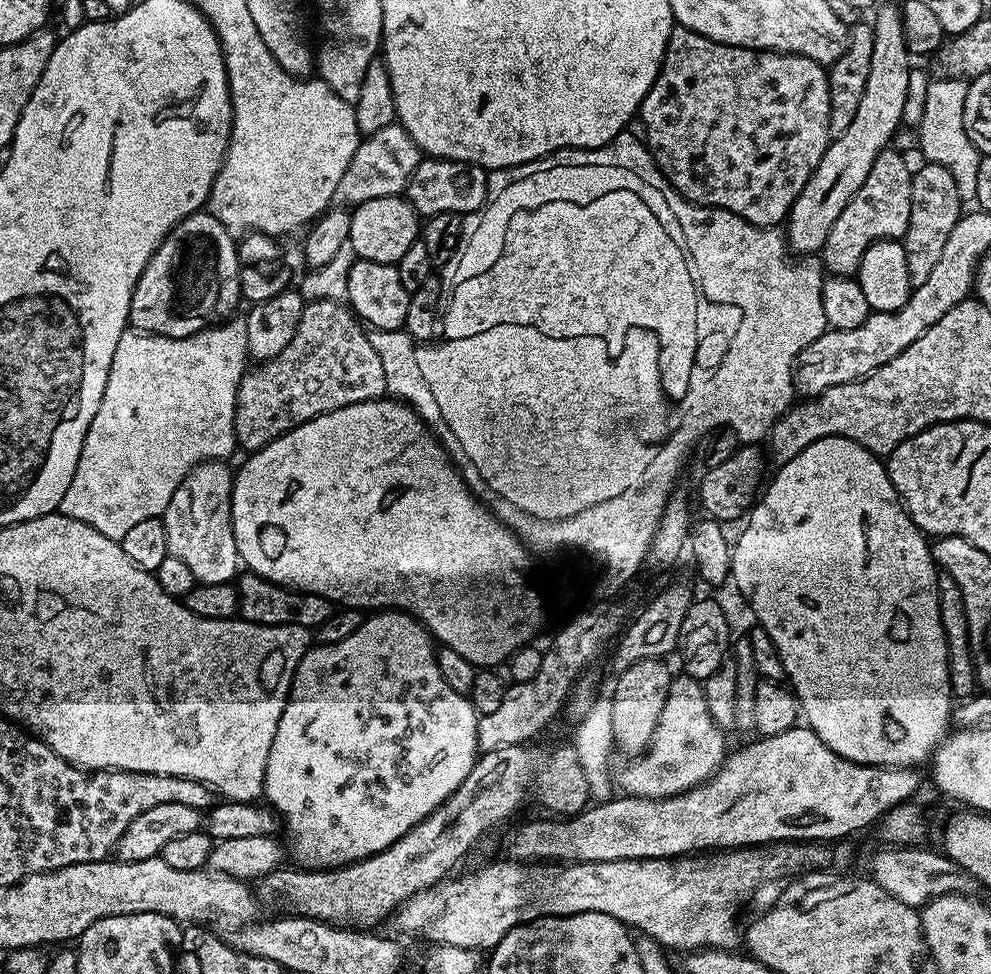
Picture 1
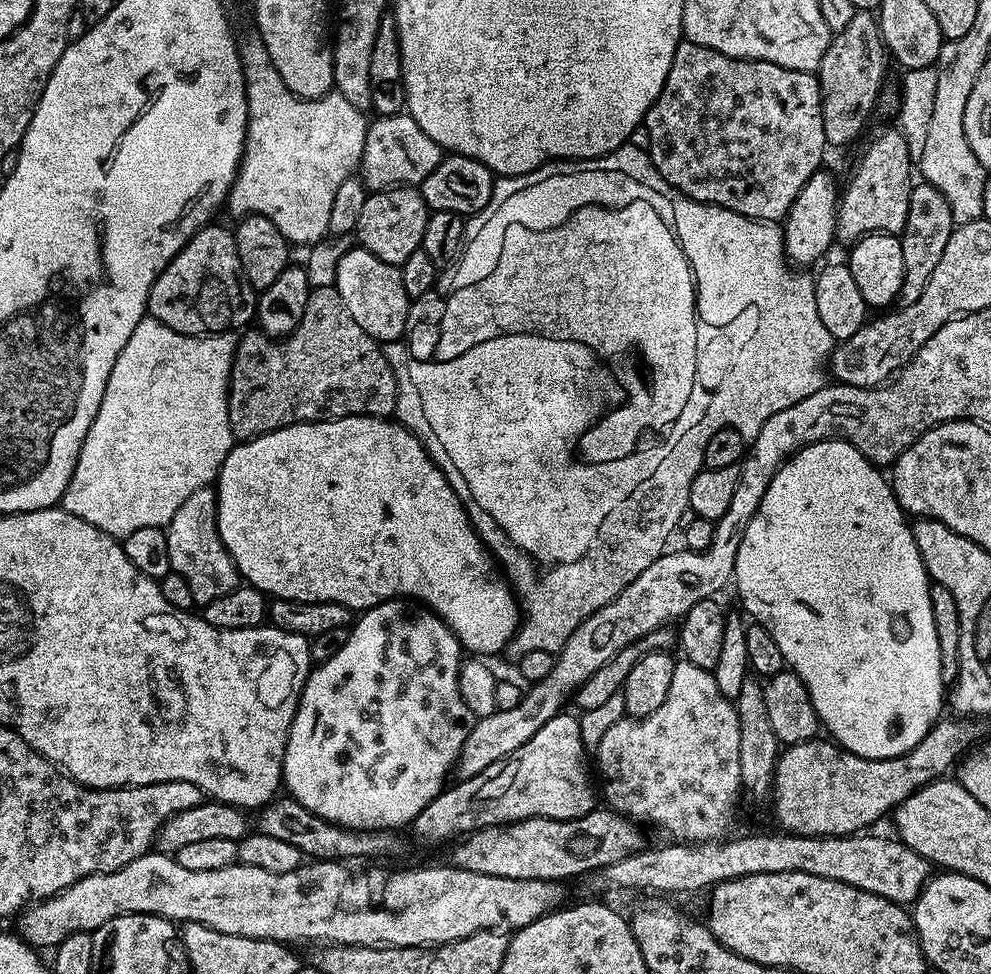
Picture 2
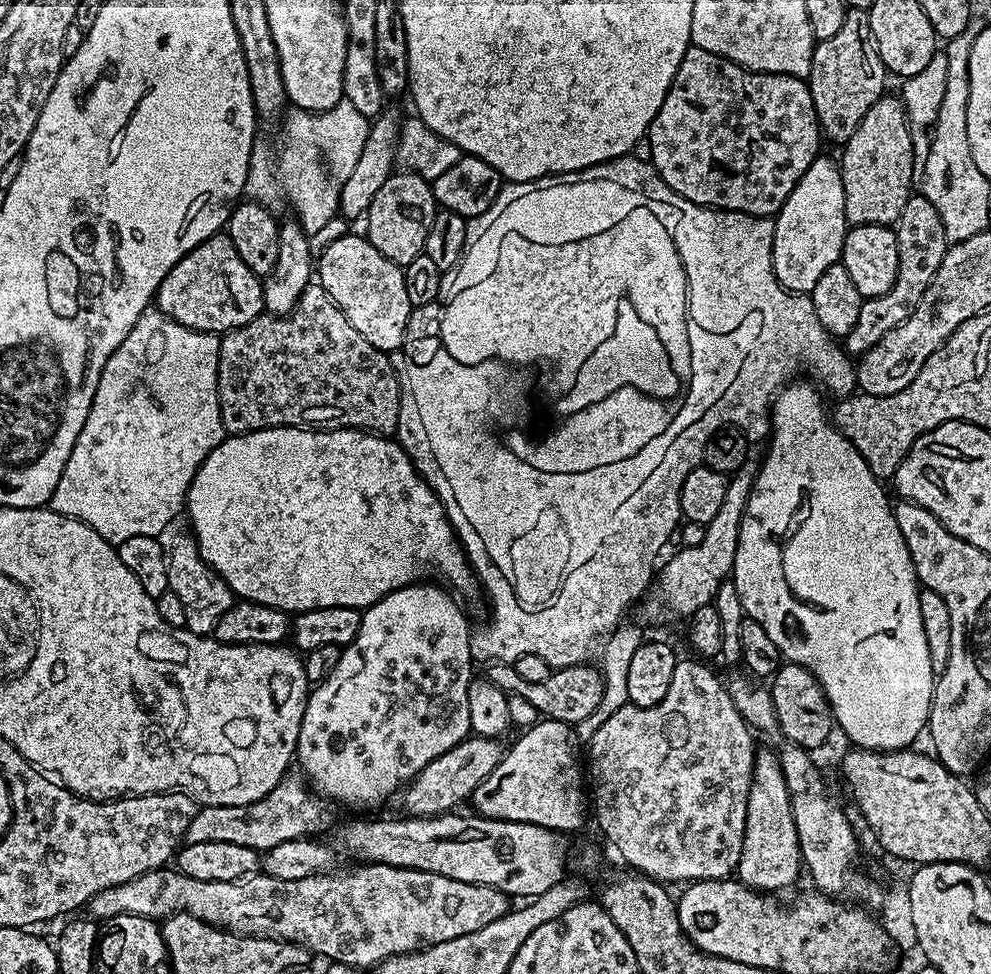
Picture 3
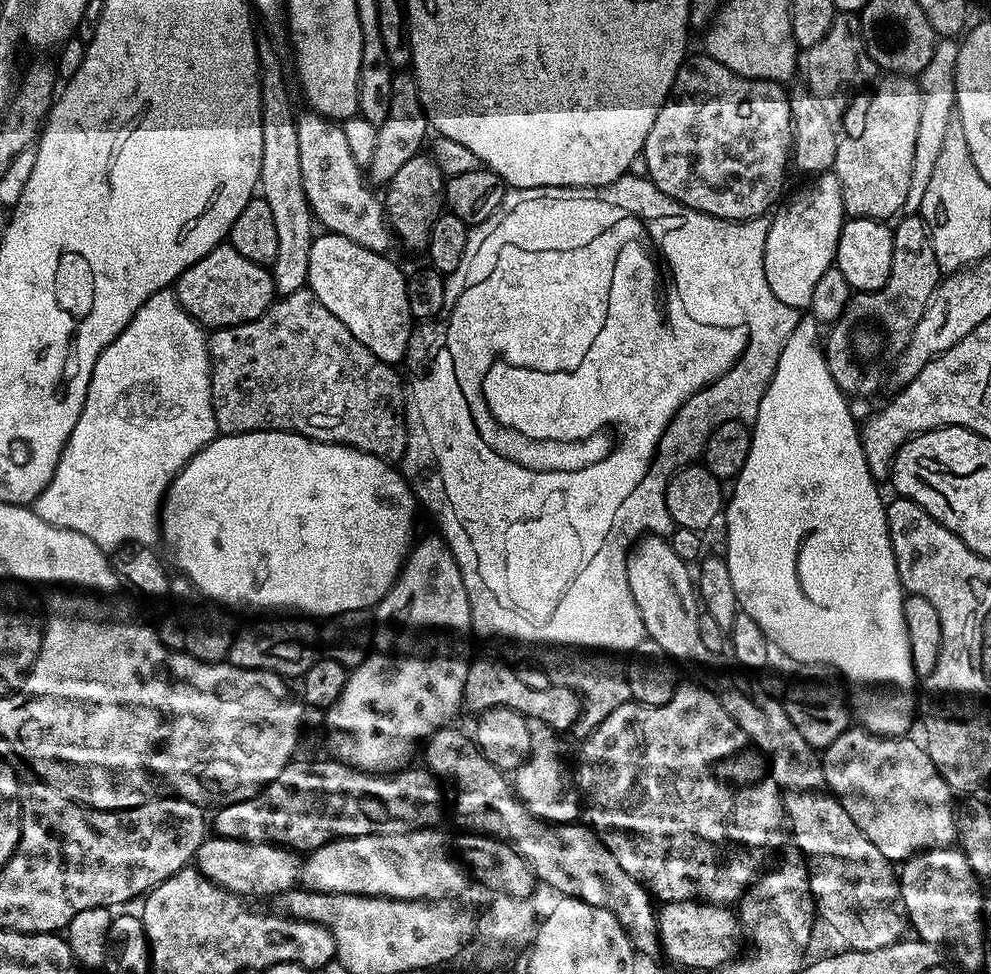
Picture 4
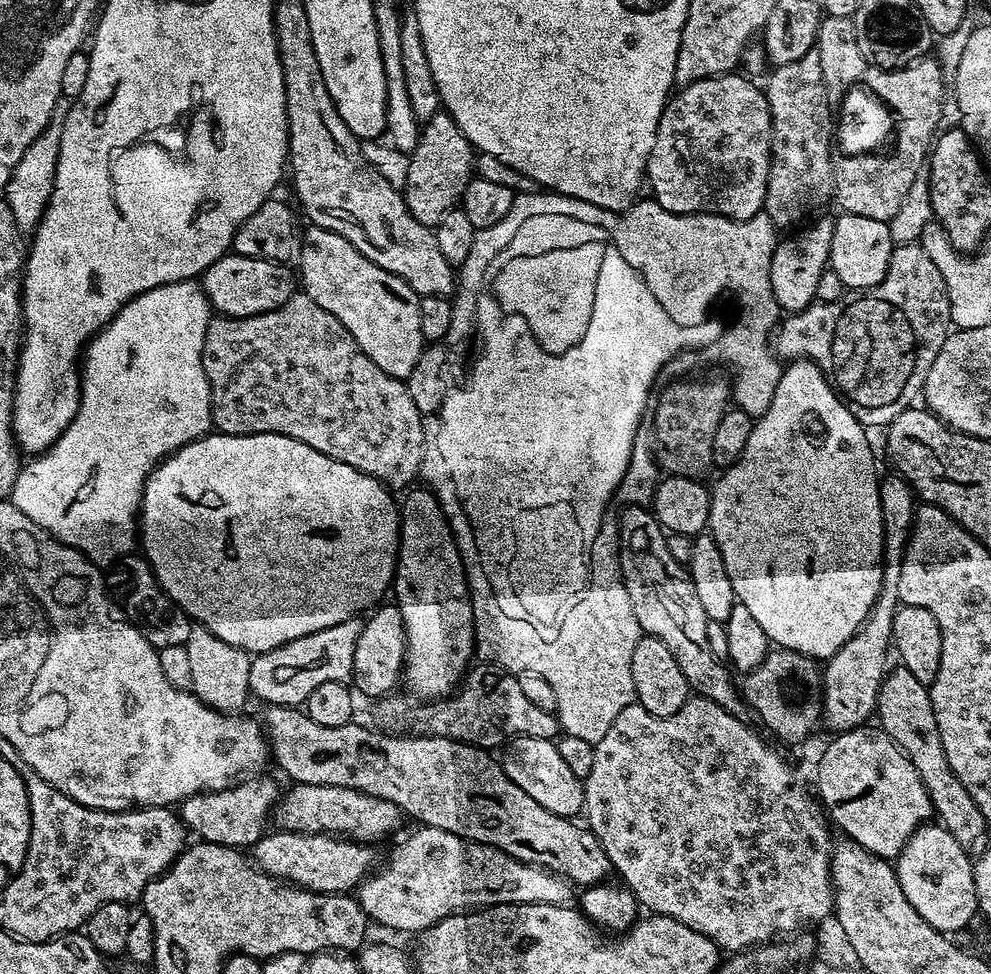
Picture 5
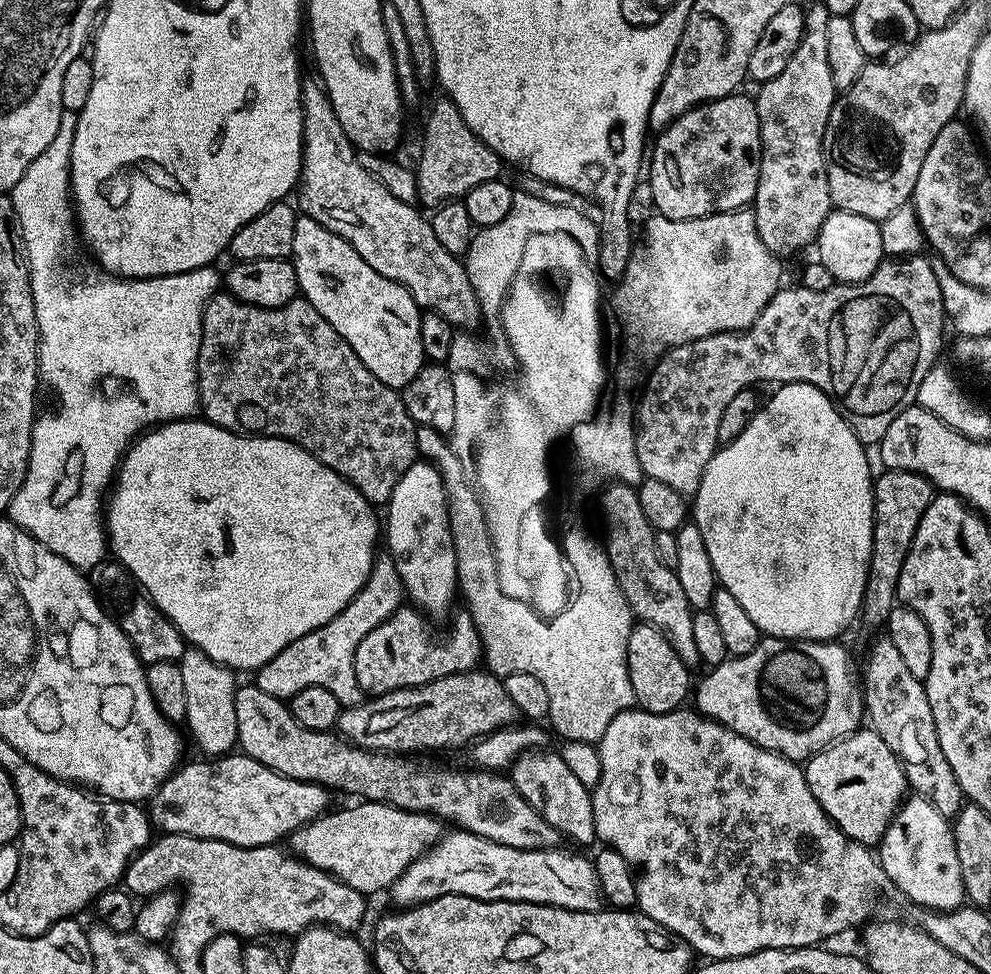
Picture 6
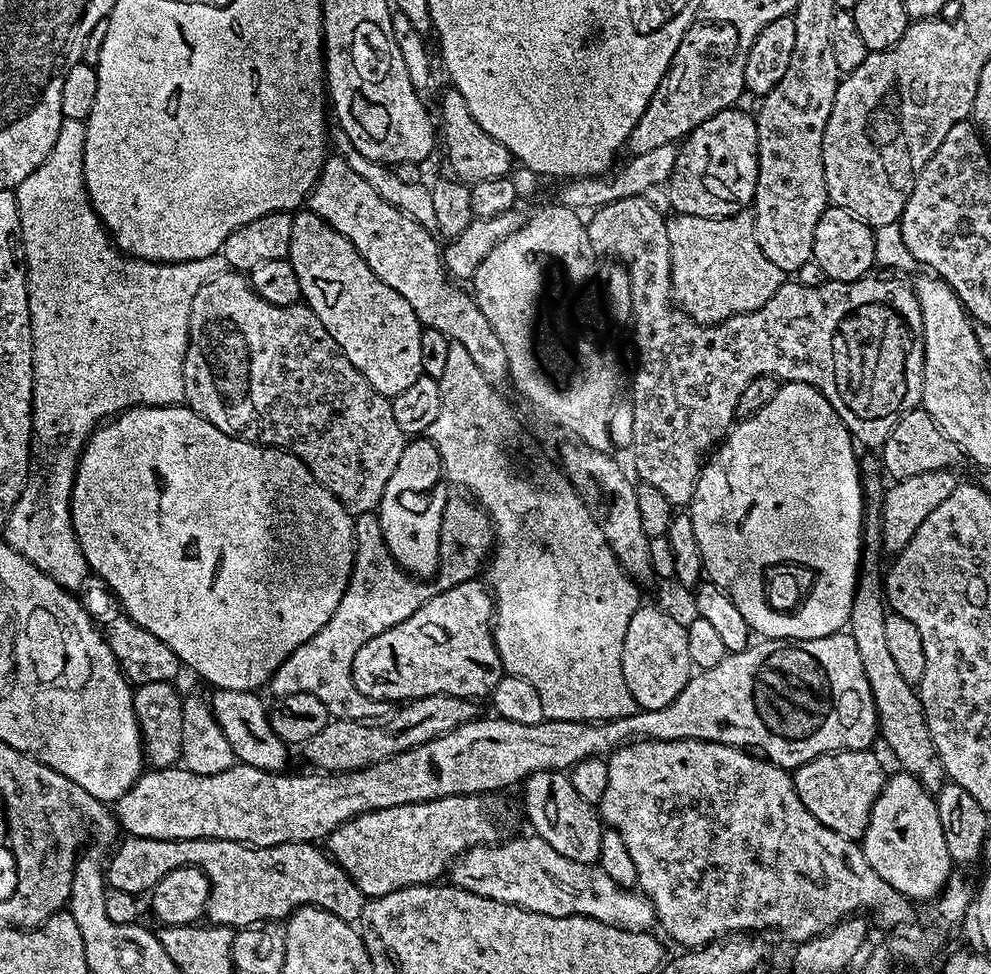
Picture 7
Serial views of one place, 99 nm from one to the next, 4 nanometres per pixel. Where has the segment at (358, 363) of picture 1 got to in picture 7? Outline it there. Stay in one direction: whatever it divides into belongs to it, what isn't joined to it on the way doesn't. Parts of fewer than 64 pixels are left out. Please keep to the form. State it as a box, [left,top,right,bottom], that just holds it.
[184,270,406,514]

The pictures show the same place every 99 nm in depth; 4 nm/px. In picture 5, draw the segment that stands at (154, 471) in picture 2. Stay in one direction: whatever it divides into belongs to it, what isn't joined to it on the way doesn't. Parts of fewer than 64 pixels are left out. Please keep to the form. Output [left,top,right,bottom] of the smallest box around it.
[11,280,213,566]

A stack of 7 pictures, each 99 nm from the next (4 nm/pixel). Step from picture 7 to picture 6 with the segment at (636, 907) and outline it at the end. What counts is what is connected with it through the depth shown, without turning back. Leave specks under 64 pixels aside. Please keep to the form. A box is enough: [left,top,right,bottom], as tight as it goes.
[390,830,602,912]

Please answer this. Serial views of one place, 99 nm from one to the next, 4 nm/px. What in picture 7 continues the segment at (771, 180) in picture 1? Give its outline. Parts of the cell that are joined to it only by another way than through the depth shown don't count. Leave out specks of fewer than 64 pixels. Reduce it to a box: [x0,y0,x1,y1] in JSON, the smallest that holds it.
[666,106,758,220]

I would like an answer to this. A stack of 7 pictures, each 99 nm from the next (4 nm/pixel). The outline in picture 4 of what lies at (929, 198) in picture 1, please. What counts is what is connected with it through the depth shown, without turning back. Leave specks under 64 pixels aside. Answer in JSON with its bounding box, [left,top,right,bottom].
[822,215,942,397]

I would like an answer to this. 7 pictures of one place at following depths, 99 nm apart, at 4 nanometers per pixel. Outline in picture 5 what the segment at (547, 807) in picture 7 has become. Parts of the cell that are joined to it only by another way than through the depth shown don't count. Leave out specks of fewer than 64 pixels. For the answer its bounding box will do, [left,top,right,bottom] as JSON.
[502,736,584,817]

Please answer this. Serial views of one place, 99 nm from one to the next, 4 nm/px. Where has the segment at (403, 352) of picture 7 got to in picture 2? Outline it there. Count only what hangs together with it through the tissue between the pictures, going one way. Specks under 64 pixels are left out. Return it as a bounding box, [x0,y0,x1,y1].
[335,246,409,342]

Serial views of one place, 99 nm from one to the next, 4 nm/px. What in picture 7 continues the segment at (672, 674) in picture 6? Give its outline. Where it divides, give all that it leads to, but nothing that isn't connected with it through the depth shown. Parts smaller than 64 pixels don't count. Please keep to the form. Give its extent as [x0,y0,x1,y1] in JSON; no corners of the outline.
[622,604,694,712]

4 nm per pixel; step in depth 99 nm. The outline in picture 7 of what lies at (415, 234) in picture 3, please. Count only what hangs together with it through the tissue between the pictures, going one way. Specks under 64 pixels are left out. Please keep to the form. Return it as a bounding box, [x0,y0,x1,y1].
[438,87,514,186]

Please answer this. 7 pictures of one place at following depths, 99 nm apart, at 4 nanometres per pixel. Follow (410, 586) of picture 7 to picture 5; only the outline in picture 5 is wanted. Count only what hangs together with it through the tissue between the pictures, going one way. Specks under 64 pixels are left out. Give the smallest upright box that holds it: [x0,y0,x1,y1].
[249,619,358,706]

